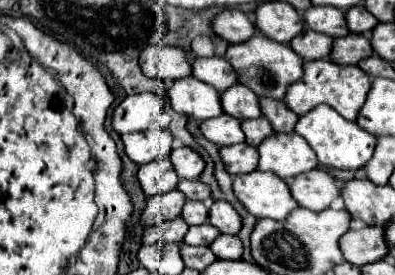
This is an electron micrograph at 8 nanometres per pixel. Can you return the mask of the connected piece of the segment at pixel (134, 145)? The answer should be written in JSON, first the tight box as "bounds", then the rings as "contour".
{"bounds":[122,128,174,164],"contour":[[[148,128],[148,130],[142,130],[142,132],[124,134],[122,142],[124,142],[126,154],[136,164],[148,164],[148,162],[170,156],[174,136],[168,130]]]}

